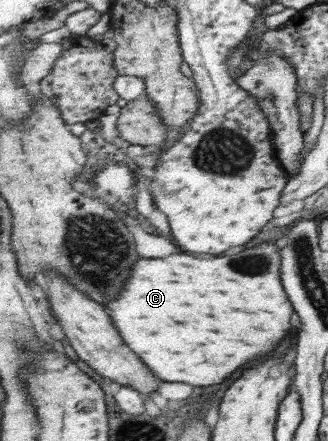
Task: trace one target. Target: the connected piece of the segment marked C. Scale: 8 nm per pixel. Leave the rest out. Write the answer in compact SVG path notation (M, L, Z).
M282 240L270 241L214 259L200 259L186 253L174 253L166 259L140 259L132 271L132 281L124 285L124 293L108 303L106 309L116 317L124 341L144 357L144 363L162 381L190 383L196 387L222 383L246 363L272 353L286 333L294 329L290 323L294 307L280 279L282 245Z

